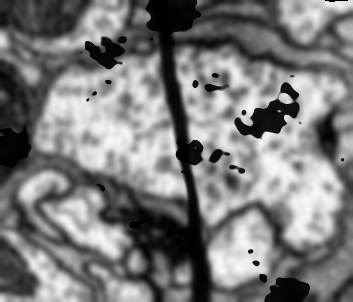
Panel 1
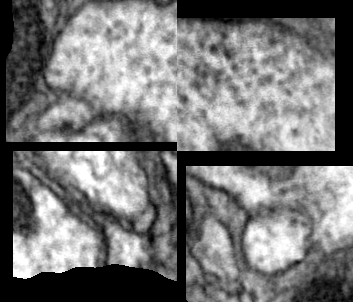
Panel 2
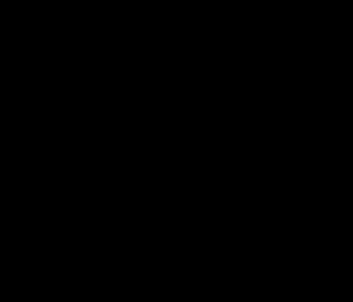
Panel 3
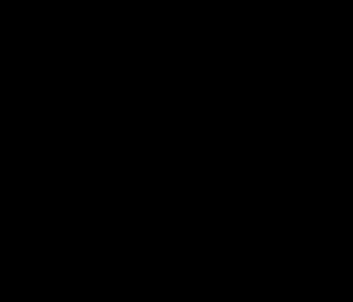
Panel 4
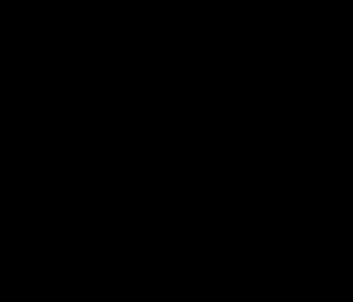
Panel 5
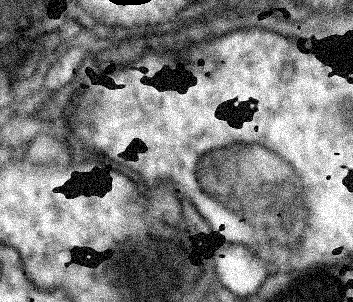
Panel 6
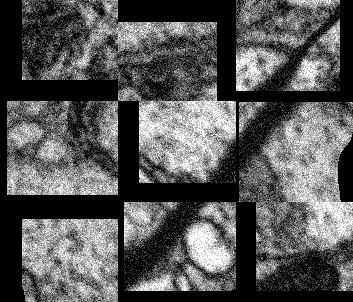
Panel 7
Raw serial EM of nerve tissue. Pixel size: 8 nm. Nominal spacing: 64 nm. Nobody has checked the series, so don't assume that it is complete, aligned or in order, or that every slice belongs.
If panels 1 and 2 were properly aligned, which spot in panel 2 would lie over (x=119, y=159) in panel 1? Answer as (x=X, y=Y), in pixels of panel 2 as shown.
(x=134, y=104)

